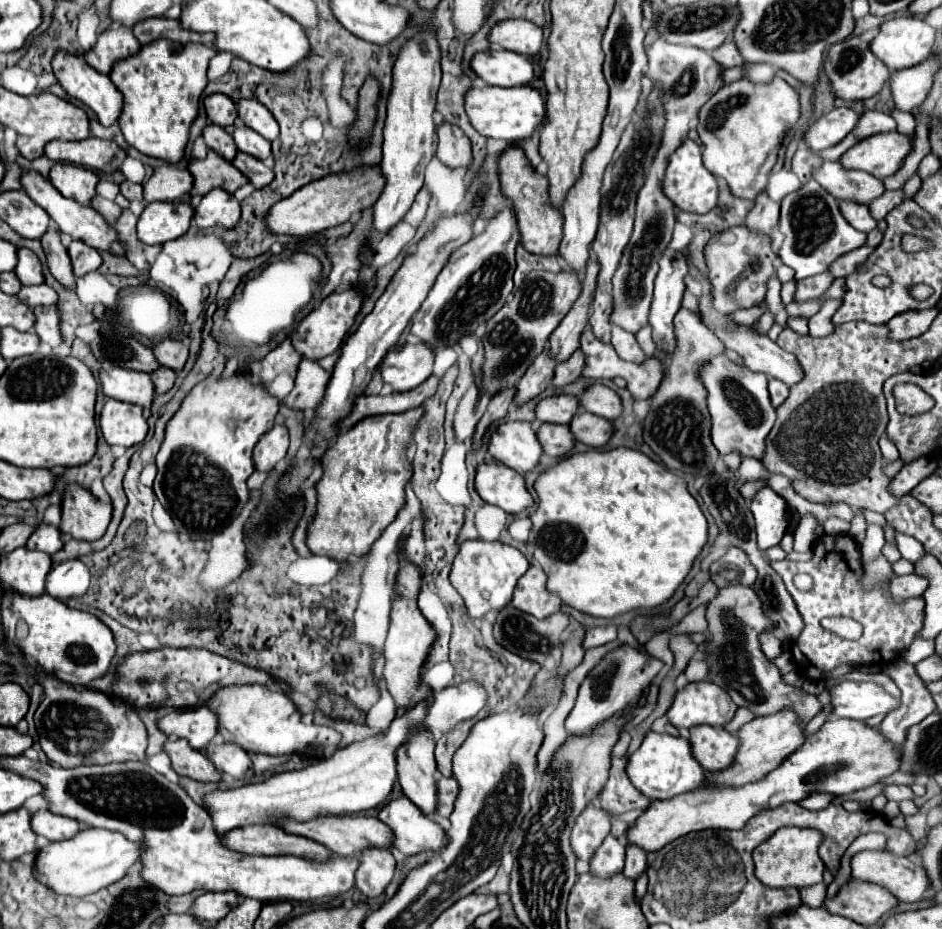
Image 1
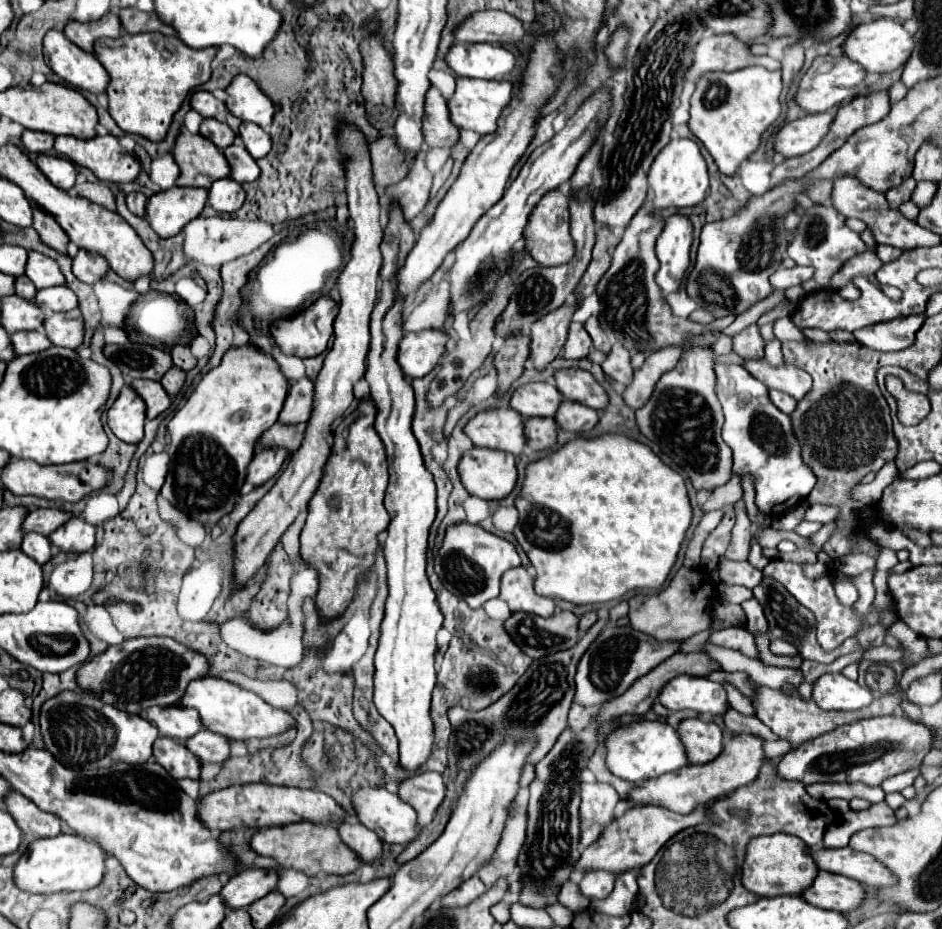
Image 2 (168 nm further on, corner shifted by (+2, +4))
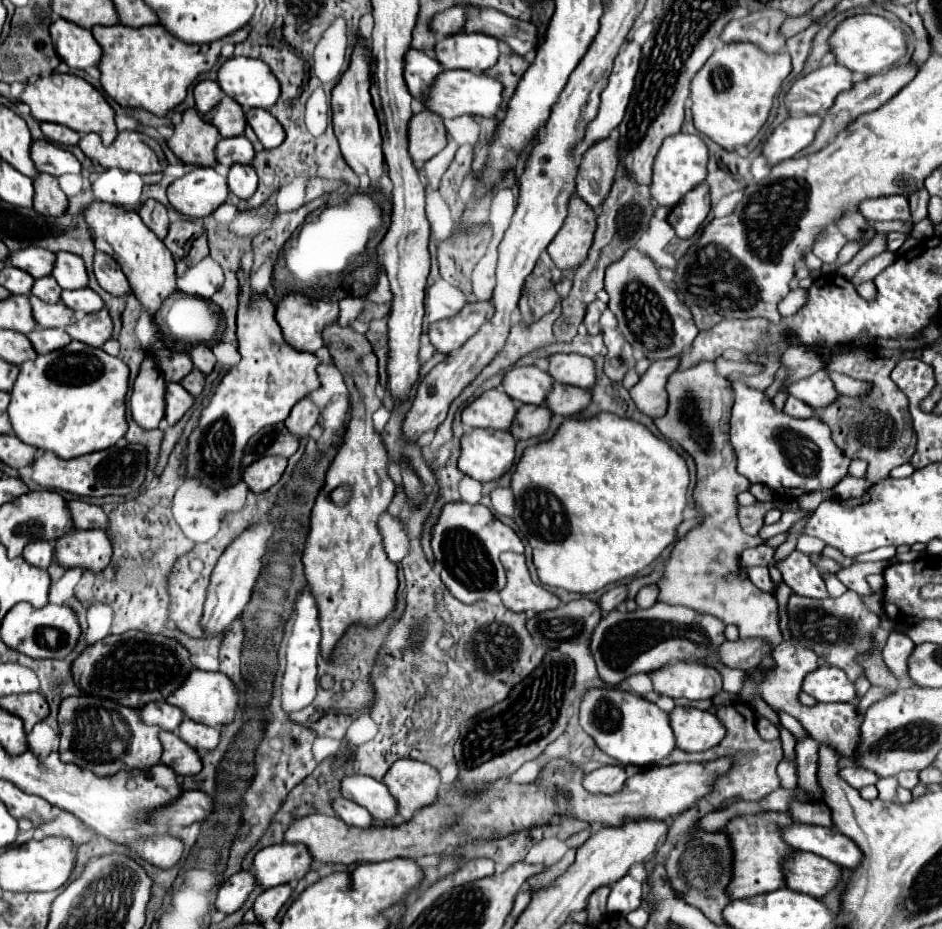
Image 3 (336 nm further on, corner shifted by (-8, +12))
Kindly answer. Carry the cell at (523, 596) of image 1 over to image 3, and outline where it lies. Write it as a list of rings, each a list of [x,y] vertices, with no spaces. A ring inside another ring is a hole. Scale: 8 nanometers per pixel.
[[[503,553],[501,563],[507,571],[507,585],[499,591],[503,605],[515,613],[543,613],[547,609],[559,607],[559,597],[541,585],[533,583],[525,557],[515,553]]]

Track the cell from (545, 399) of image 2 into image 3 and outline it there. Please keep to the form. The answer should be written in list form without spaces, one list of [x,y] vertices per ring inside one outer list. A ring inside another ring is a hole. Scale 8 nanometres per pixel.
[[[513,367],[503,375],[503,389],[515,403],[541,405],[553,385],[547,371],[529,367]]]

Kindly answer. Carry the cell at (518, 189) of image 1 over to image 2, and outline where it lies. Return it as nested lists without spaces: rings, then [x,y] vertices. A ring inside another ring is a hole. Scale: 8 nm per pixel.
[[[553,189],[541,197],[529,215],[523,237],[525,251],[543,267],[563,265],[573,257],[573,239],[569,235],[569,199],[559,189]]]

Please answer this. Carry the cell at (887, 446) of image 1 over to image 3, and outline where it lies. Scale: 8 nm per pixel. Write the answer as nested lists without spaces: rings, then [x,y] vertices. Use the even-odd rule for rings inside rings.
[[[847,475],[847,477],[833,489],[833,493],[835,493],[837,497],[841,497],[841,499],[851,499],[851,497],[859,497],[859,495],[863,495],[869,487],[871,487],[869,481]]]

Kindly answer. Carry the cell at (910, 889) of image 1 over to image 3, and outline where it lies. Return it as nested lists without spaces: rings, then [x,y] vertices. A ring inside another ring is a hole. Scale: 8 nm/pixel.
[[[793,823],[791,827],[785,827],[783,841],[793,849],[815,853],[847,869],[855,869],[863,857],[859,847],[849,837],[835,831],[833,827]]]

